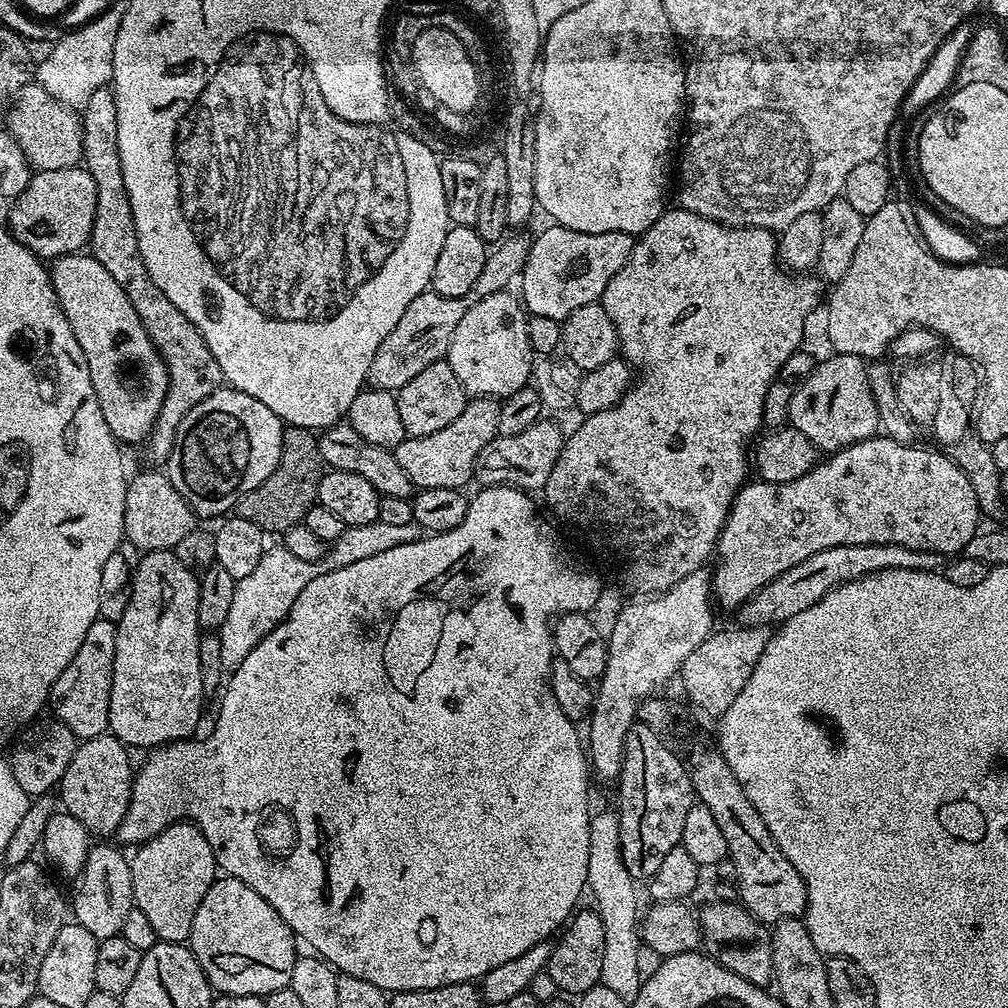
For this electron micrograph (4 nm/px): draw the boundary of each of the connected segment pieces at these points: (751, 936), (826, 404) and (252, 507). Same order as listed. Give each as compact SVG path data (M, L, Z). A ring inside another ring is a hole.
M711 902L699 909L700 935L712 959L723 968L746 978L754 986L767 989L773 983L772 937L769 929L757 920L743 903Z
M832 354L829 357L829 360L821 359L816 369L795 385L790 398L788 424L806 434L806 438L810 438L810 442L816 445L817 449L824 451L825 448L825 453L831 454L842 448L849 448L851 444L871 440L880 428L880 415L874 402L874 394L870 390L869 365L858 356Z
M285 427L282 454L274 474L270 474L270 478L266 478L266 482L262 482L254 490L240 495L240 499L236 501L235 515L246 518L246 522L254 522L254 526L258 526L265 534L288 532L295 524L301 523L305 514L311 510L313 504L317 503L318 486L325 471L326 465L320 453L320 441L317 433L311 428Z

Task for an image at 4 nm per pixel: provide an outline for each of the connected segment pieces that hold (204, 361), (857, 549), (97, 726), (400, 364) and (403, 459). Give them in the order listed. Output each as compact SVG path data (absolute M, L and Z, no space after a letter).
M105 86L94 90L94 94L90 94L90 98L82 105L82 127L84 129L82 166L90 174L90 178L94 178L96 191L96 213L92 219L92 233L87 247L90 249L90 255L98 262L102 262L102 266L110 270L110 274L122 286L122 290L126 290L126 298L130 298L130 306L134 306L140 325L144 327L168 368L166 398L146 439L149 458L164 462L172 453L174 438L182 418L186 418L186 414L194 410L198 402L202 402L221 387L220 367L214 354L210 354L210 346L206 346L194 322L190 322L190 318L186 318L186 314L182 314L182 310L178 310L178 306L174 306L174 302L170 302L170 298L166 298L166 294L158 290L140 257L132 211L122 182L122 168L116 141L116 103L112 97L111 87Z
M855 544L854 546L834 546L822 550L818 554L810 554L806 562L798 562L798 566L790 566L780 576L774 577L769 584L762 586L756 593L744 601L738 609L739 623L746 628L762 628L779 626L785 620L794 618L794 614L802 614L802 610L810 610L830 590L842 586L846 582L854 582L863 576L874 574L878 570L918 570L919 572L935 572L945 567L945 557L936 552L910 550L906 546L893 544Z
M99 618L86 630L86 638L78 646L78 654L58 674L58 678L48 691L47 707L52 708L51 715L60 720L76 735L77 741L83 742L103 736L109 731L110 690L112 689L112 671L116 653L116 624Z
M511 236L497 247L501 247L497 252L496 249L489 251L486 266L482 274L478 274L478 282L465 296L446 298L429 290L418 294L418 298L414 298L414 302L406 306L402 318L398 318L398 326L394 326L394 330L390 330L386 338L382 338L382 346L378 346L374 362L370 362L367 383L371 387L395 394L402 386L406 386L406 382L410 382L410 378L415 378L421 370L426 370L430 362L438 362L447 357L450 338L454 338L454 329L458 327L462 314L466 314L466 310L474 306L474 302L486 298L486 294L505 291L509 287L508 283L523 273L530 240L529 237Z
M472 398L450 422L450 426L442 430L434 430L434 434L405 438L394 450L398 463L406 474L410 474L410 482L417 489L422 488L458 488L473 479L476 471L476 459L482 454L482 446L497 436L498 418L501 401L496 398Z

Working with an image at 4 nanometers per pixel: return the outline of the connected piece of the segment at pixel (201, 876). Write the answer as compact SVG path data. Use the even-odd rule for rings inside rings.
M177 822L162 830L154 838L135 849L136 857L131 857L132 866L132 899L134 906L146 914L150 926L154 926L157 941L165 944L183 944L191 937L194 926L194 914L198 914L198 906L202 898L206 898L206 890L218 879L218 865L214 858L214 850L210 850L210 842L201 834L199 828L191 822Z

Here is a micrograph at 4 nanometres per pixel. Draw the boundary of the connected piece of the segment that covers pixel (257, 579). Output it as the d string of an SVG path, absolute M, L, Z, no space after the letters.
M282 546L276 548L269 547L262 554L262 559L258 561L258 566L254 566L251 574L246 574L246 578L236 581L234 590L234 602L230 602L230 610L226 614L226 622L218 629L218 635L221 642L222 666L225 670L235 670L266 638L266 634L273 632L280 621L286 619L290 614L290 606L298 599L298 594L314 582L314 578L319 576L322 571L320 564L311 564L303 558L298 558L290 554Z

